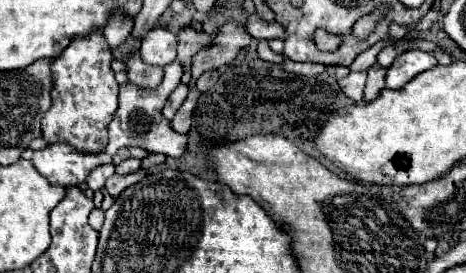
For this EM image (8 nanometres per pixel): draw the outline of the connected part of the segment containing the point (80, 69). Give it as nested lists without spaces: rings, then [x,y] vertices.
[[[93,30],[87,36],[73,38],[69,48],[65,48],[65,52],[57,60],[51,62],[53,82],[55,82],[53,92],[51,92],[53,102],[41,120],[41,130],[43,130],[43,138],[47,144],[67,142],[81,152],[101,152],[107,146],[107,124],[113,120],[113,114],[117,110],[117,94],[119,94],[119,84],[113,76],[111,60],[113,60],[111,48],[109,48],[103,32]]]

